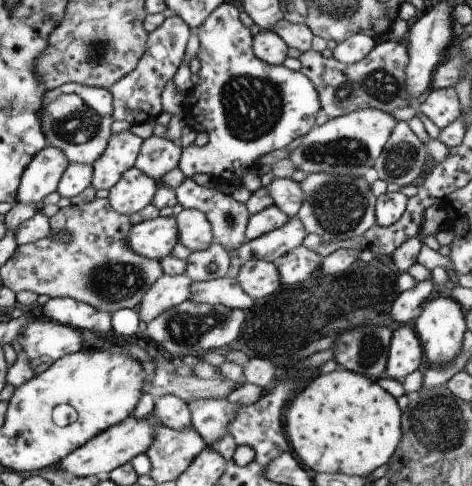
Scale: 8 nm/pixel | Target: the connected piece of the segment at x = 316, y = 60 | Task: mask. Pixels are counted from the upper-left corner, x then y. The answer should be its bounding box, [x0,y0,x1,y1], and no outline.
[297,40,415,119]

